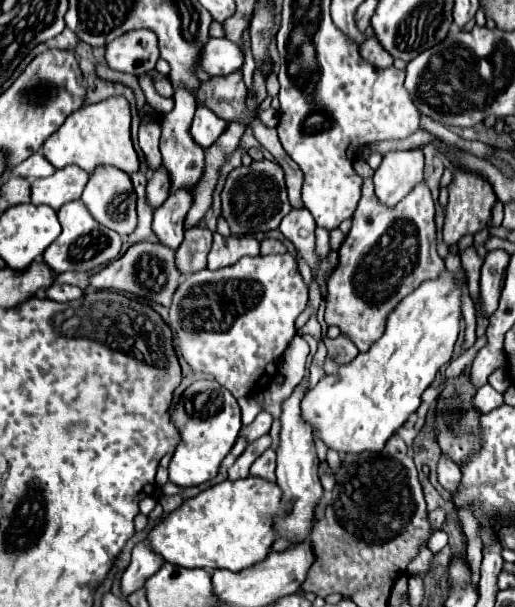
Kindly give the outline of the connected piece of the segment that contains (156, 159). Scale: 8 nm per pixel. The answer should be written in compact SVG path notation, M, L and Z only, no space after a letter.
M147 122L139 126L139 146L149 162L149 168L155 170L161 166L161 152L159 152L159 136L161 136L161 128L159 122Z

